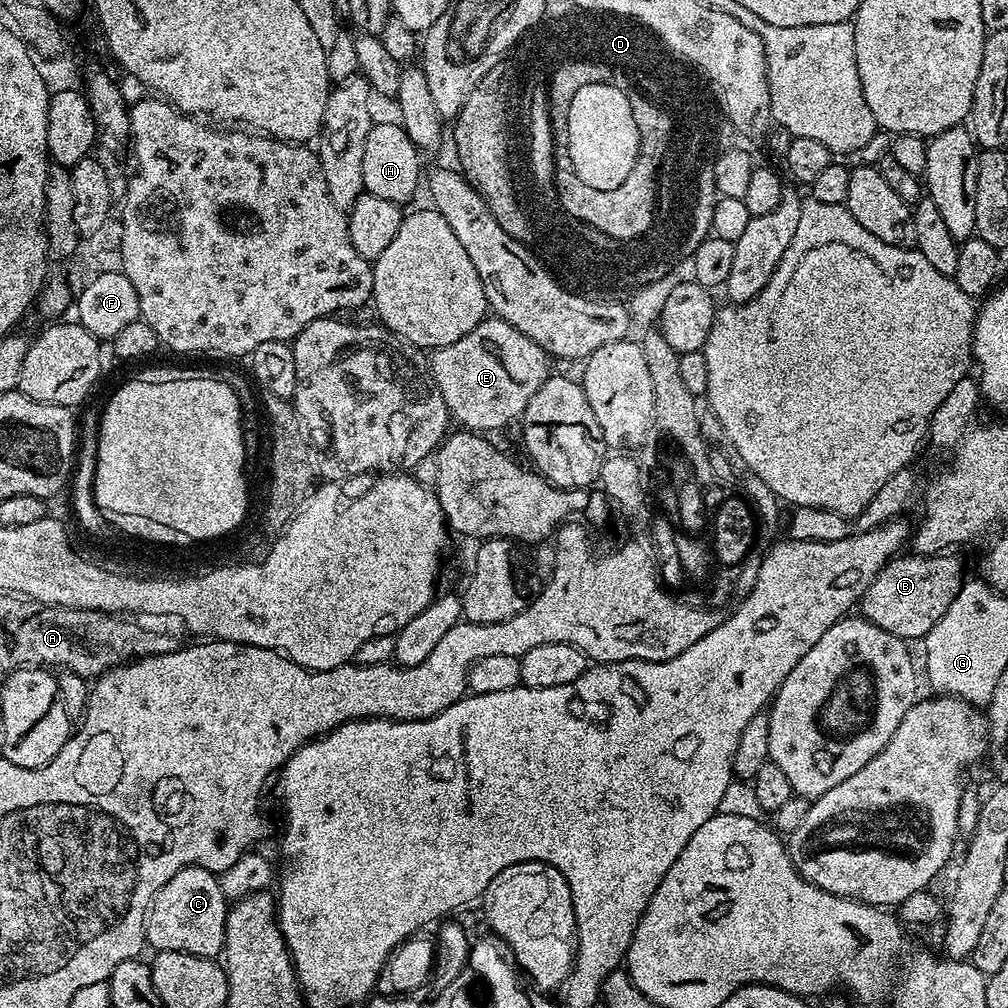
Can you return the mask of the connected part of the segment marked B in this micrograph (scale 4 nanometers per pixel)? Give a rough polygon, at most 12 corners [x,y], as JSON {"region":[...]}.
{"region":[[952,554],[897,555],[859,615],[923,641],[966,583]]}

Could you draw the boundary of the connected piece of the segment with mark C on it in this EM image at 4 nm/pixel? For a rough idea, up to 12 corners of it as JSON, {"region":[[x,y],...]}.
{"region":[[178,870],[154,894],[156,952],[216,958],[230,901],[217,873]]}

